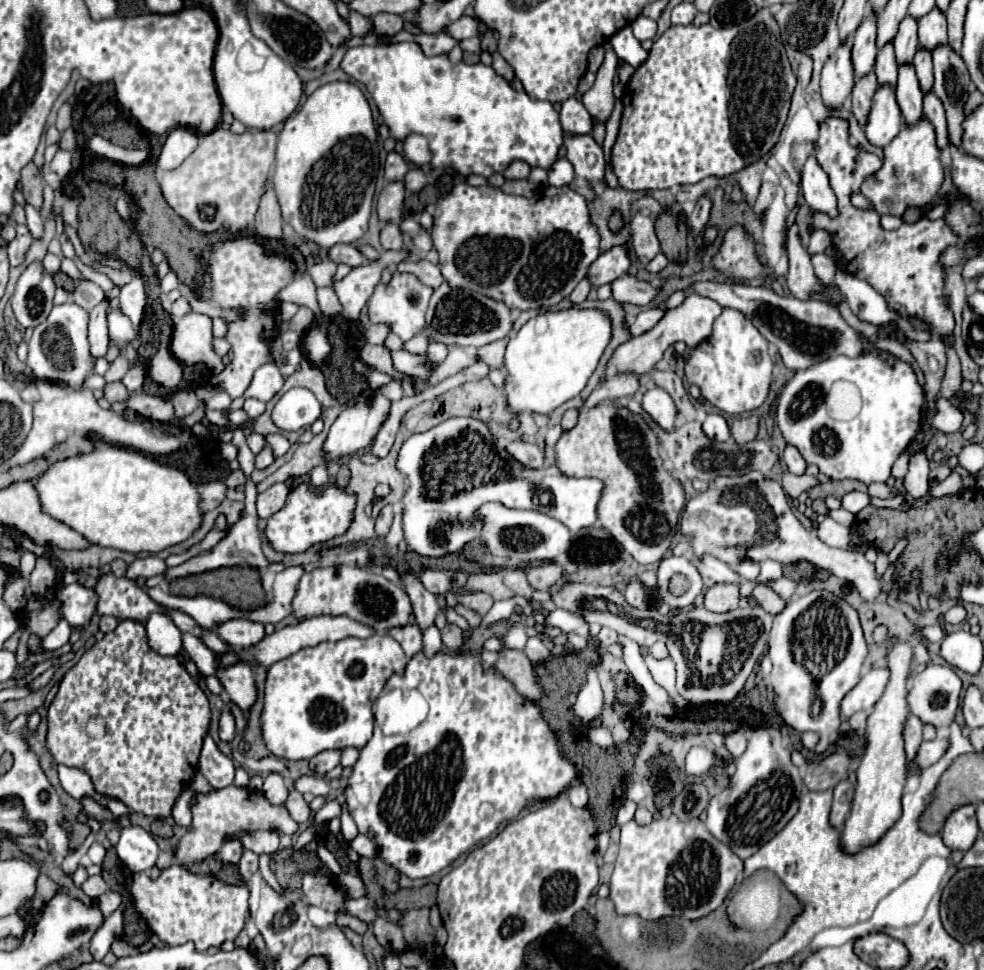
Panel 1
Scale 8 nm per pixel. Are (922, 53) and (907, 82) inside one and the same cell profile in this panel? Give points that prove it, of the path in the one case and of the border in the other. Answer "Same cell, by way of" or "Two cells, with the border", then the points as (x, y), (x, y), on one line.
Two cells, with the border (913, 63), (919, 80), (919, 87), (922, 88), (922, 90), (925, 93)

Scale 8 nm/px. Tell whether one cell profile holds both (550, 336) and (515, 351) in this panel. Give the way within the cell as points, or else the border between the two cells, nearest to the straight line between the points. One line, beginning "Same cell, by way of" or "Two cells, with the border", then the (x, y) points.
Same cell, by way of (532, 345)

